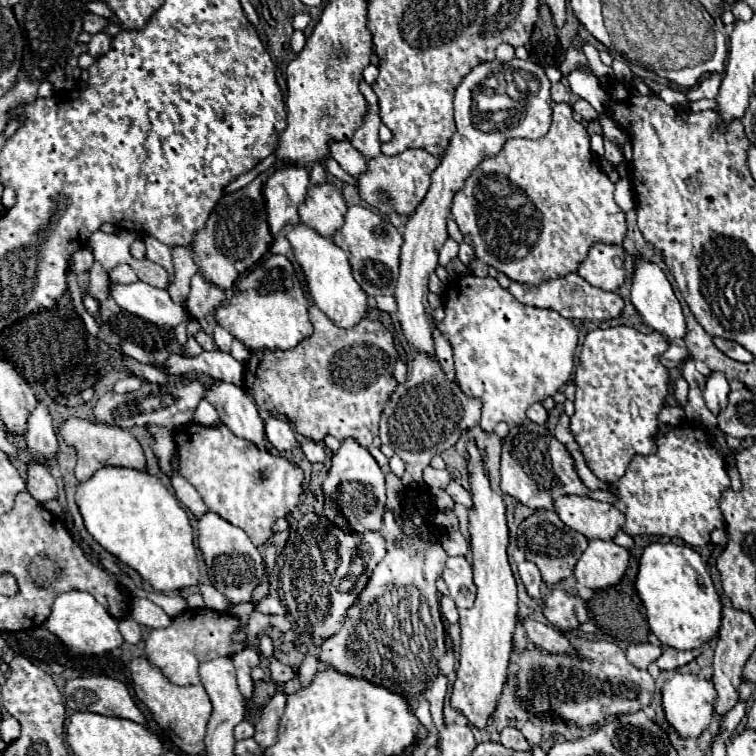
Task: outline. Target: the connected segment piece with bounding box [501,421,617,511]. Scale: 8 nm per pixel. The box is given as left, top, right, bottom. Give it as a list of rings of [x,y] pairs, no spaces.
[[[523,423],[509,429],[509,435],[503,439],[503,455],[501,455],[501,491],[505,495],[515,497],[519,503],[529,509],[553,509],[553,501],[561,495],[587,495],[599,501],[615,503],[617,497],[611,497],[605,491],[587,489],[579,475],[575,473],[573,459],[569,457],[563,443],[559,443],[553,433],[545,425]]]

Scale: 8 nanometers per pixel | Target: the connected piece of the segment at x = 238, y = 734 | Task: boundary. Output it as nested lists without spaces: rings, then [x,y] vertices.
[[[241,721],[237,727],[235,727],[235,739],[241,741],[241,739],[247,739],[247,737],[253,737],[255,735],[255,725],[251,725],[249,721]]]

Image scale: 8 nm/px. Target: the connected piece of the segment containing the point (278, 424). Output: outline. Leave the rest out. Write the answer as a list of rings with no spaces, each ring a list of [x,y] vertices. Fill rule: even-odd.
[[[269,417],[265,421],[265,431],[267,431],[267,439],[277,451],[291,451],[297,445],[297,439],[289,421],[281,417]]]

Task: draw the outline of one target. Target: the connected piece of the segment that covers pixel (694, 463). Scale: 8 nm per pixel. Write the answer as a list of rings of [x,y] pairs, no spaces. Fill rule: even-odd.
[[[683,423],[681,427],[675,427],[673,431],[665,433],[663,439],[657,439],[657,451],[653,455],[637,455],[631,461],[627,473],[615,483],[615,493],[619,497],[615,507],[627,517],[623,531],[629,535],[665,535],[683,539],[693,547],[701,547],[709,543],[709,533],[713,529],[723,527],[719,499],[721,493],[729,487],[731,483],[725,471],[725,463],[717,449],[709,447],[707,433],[693,423]]]

